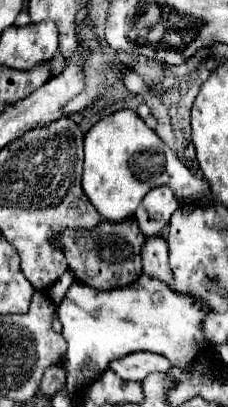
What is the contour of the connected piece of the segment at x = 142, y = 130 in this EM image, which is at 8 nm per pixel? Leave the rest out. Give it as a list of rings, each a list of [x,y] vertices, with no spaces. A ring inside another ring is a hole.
[[[119,110],[103,116],[83,136],[83,192],[107,222],[131,218],[143,196],[157,186],[171,186],[173,192],[189,202],[211,200],[211,190],[203,178],[195,176],[177,154],[137,116],[135,110]]]

